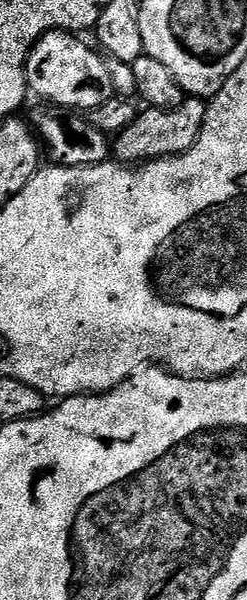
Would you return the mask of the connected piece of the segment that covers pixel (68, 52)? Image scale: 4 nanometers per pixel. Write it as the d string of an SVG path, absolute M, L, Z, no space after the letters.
M71 31L45 33L30 51L26 63L29 90L45 97L48 100L45 102L69 111L97 109L114 95L108 61L95 48L92 50L86 42L80 40L84 39Z

